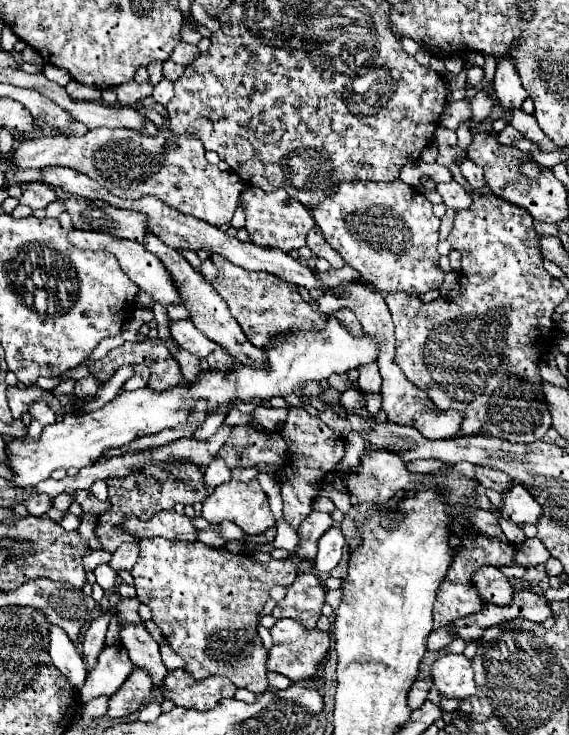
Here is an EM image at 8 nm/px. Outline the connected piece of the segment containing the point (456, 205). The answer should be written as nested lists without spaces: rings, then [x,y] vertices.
[[[451,180],[447,184],[437,184],[437,192],[445,198],[447,208],[461,210],[461,208],[469,208],[469,204],[471,204],[471,196],[455,180]]]

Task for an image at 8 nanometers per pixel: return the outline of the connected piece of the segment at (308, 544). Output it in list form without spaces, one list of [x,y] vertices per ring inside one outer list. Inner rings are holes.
[[[311,512],[311,516],[307,516],[307,520],[303,520],[303,528],[299,528],[299,532],[297,532],[301,538],[301,546],[299,546],[297,554],[305,560],[313,560],[315,552],[317,552],[317,540],[331,526],[333,526],[333,518],[329,512]]]

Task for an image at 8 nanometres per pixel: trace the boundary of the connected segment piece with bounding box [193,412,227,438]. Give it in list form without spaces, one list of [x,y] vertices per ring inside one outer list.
[[[215,412],[215,416],[209,416],[209,418],[203,422],[203,426],[195,430],[193,438],[209,438],[209,436],[213,436],[213,434],[219,430],[219,426],[223,424],[225,416],[227,416],[227,412]]]

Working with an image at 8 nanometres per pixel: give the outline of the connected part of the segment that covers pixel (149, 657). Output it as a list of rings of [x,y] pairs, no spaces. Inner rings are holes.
[[[121,624],[119,628],[119,636],[121,636],[121,644],[123,648],[127,648],[129,658],[135,666],[139,668],[147,668],[147,672],[151,672],[151,678],[155,680],[155,686],[163,684],[161,680],[167,674],[167,668],[161,660],[159,654],[159,644],[153,640],[153,636],[147,632],[145,624]]]

